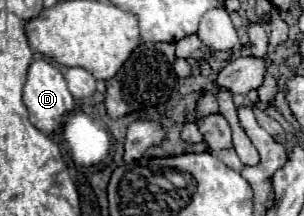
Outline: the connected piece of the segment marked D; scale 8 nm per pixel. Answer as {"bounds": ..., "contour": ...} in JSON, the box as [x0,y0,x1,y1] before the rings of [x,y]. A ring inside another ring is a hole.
{"bounds":[24,58,74,132],"contour":[[[36,58],[28,72],[26,72],[26,84],[24,84],[24,106],[30,114],[30,122],[40,130],[40,132],[54,132],[64,124],[64,118],[68,112],[74,108],[74,98],[68,92],[66,80],[58,66],[50,58]]]}

